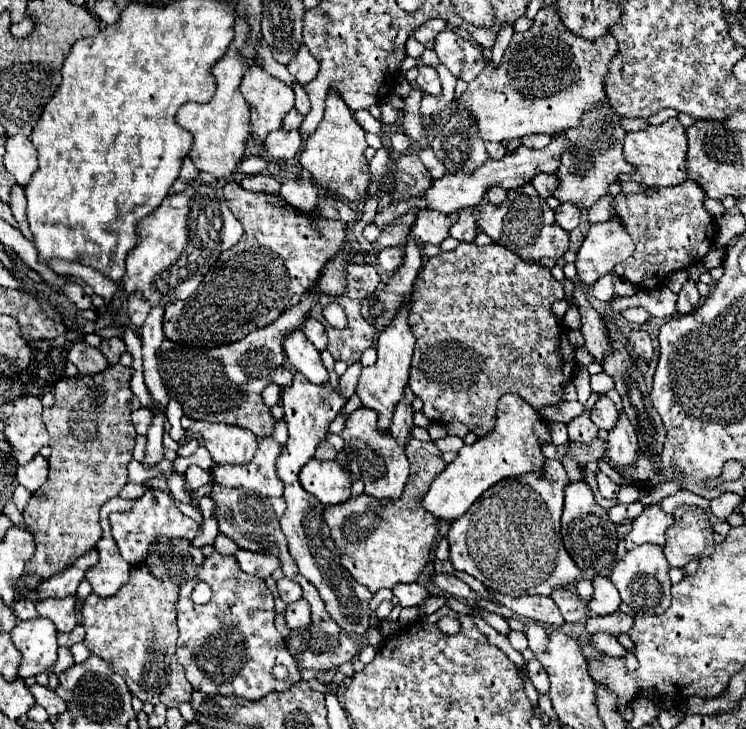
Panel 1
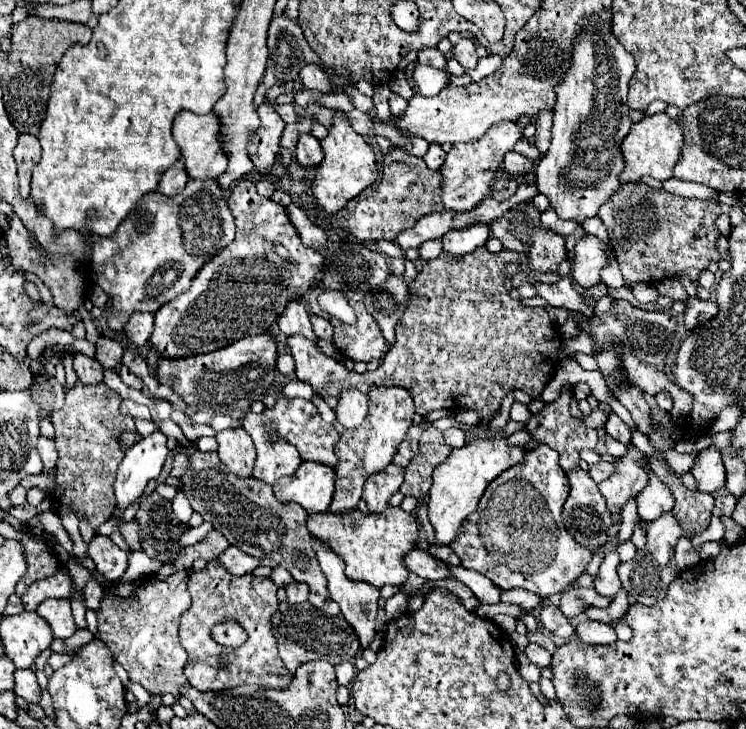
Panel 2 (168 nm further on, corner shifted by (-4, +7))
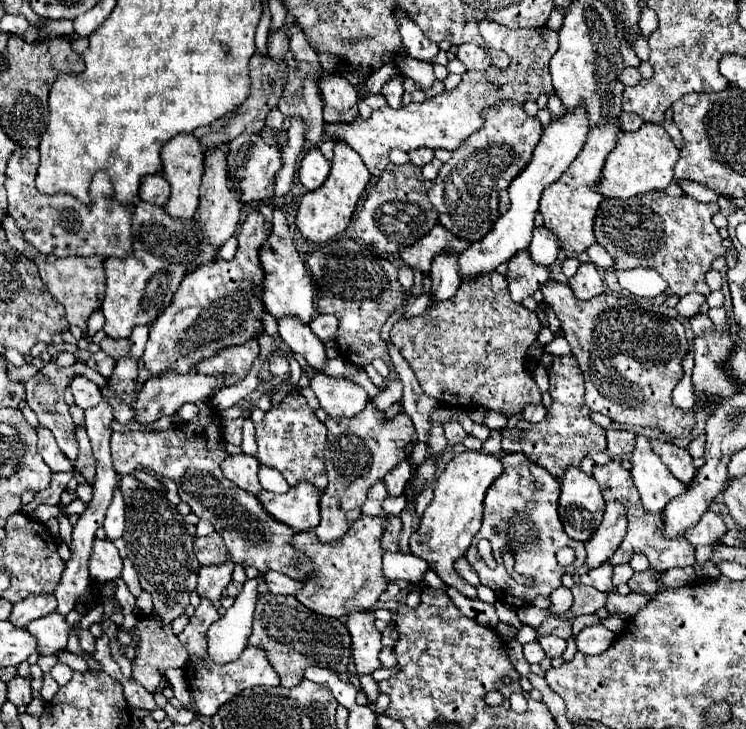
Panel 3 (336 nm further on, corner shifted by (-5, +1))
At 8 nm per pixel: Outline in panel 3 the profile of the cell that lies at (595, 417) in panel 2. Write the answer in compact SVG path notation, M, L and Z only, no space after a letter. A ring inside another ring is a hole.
M554 279L544 283L540 291L562 321L562 335L580 363L584 381L592 375L592 411L604 413L616 423L660 429L668 437L692 433L696 427L694 411L684 411L672 403L672 389L684 375L682 361L688 353L686 329L678 319L646 311L616 293L578 301L568 283Z

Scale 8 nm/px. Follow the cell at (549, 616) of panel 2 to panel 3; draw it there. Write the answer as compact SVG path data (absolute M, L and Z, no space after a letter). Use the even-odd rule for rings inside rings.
M548 635L548 637L540 639L540 645L546 651L546 657L550 657L550 659L560 657L566 651L566 641L560 639L560 637L556 637L556 635Z

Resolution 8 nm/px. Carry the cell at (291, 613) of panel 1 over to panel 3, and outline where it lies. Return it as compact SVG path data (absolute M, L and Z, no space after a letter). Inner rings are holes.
M266 571L264 579L266 579L270 591L276 593L276 595L296 595L302 587L300 581L290 579L290 577L286 577L282 573L276 573L276 571Z

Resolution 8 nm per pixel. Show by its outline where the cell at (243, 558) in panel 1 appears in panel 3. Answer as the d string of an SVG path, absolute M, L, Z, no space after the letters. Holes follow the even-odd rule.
M226 561L224 565L214 565L214 567L202 567L198 571L196 593L210 601L220 599L224 587L228 587L228 583L232 581L232 571L234 571L232 561Z

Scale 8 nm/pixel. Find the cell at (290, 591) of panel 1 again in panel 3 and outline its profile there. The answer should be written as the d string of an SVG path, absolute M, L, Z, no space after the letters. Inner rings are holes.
M264 577L248 579L242 593L236 597L234 605L226 611L226 615L212 623L208 637L208 657L214 663L226 665L230 661L236 661L246 649L248 635L252 633L252 611L258 597L256 587L262 581Z

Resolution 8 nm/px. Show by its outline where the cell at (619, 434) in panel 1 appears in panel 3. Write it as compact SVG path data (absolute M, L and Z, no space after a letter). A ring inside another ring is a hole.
M608 503L604 511L604 519L592 539L584 541L586 547L586 567L596 569L606 563L624 539L626 519L624 519L624 505L622 503Z

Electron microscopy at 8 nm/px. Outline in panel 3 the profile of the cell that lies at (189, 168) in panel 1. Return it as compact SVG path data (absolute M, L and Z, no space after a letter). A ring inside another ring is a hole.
M146 175L144 179L140 179L140 191L138 191L138 199L152 203L152 205L164 205L168 201L170 195L170 187L168 181L162 179L162 175Z

